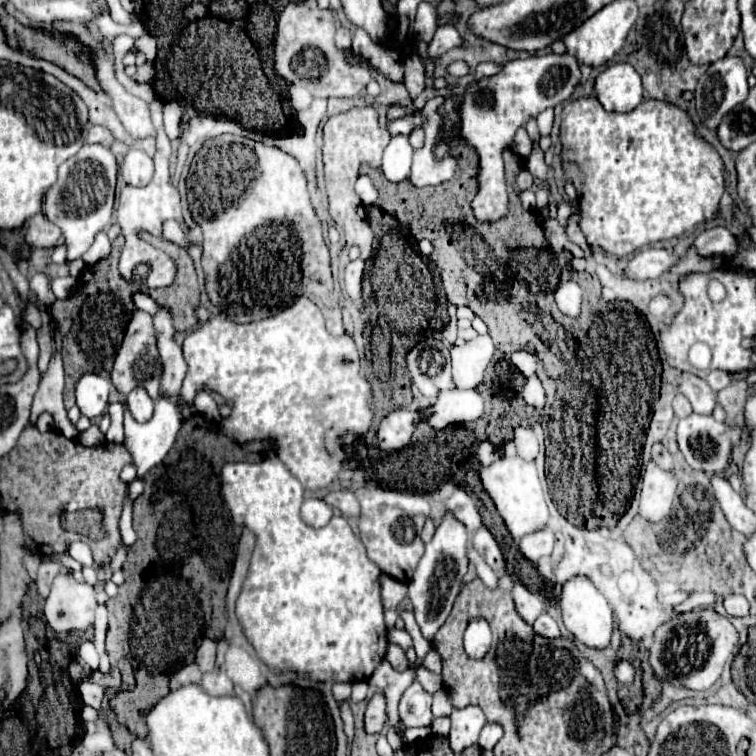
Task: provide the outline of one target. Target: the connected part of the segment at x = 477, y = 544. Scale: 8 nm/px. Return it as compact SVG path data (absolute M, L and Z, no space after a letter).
M480 527L480 529L474 533L472 545L474 545L474 549L484 557L484 561L486 561L496 573L502 573L502 571L504 571L502 551L500 551L498 543L494 541L492 533L490 533L486 527Z

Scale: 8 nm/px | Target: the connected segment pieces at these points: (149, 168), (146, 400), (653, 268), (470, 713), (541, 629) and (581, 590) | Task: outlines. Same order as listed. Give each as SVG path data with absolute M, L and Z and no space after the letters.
M130 149L120 165L120 173L126 183L130 185L148 185L154 175L152 157L146 155L142 149Z
M138 387L138 389L134 389L134 391L128 395L128 407L130 407L132 417L134 417L138 423L146 423L146 421L152 417L154 401L148 397L148 393L146 393L142 387Z
M646 247L628 263L626 275L632 279L654 279L674 265L676 257L670 247Z
M464 707L464 709L454 709L450 715L452 727L450 727L450 749L454 753L464 751L466 747L472 747L478 743L480 731L486 723L486 715L480 707Z
M542 613L536 621L534 621L534 631L542 637L548 637L548 639L554 639L554 637L560 637L560 629L558 629L558 623L548 615L548 613Z
M574 575L562 583L562 593L558 595L558 607L562 611L562 619L566 629L584 645L588 647L606 647L610 643L610 635L614 629L612 611L608 601L598 593L594 583L584 575Z

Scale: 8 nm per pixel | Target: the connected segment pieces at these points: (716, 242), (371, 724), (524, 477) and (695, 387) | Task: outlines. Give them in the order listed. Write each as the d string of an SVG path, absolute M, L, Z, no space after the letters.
M714 227L708 231L702 231L696 241L694 247L702 253L702 255L732 255L736 251L736 237L724 229L724 227Z
M374 693L374 697L368 701L368 709L366 709L366 717L364 717L364 725L368 733L380 733L384 729L388 721L386 715L386 699L382 693Z
M504 455L498 461L494 461L492 465L480 467L478 477L480 477L486 493L494 501L498 513L502 515L514 541L520 541L520 537L524 537L526 533L542 529L550 521L550 513L548 513L548 505L546 505L546 489L538 477L538 469L532 461L526 461L518 455L512 455L512 457Z
M688 375L686 381L680 385L680 393L688 397L694 413L712 415L712 411L716 407L716 393L704 379L700 379L696 375Z

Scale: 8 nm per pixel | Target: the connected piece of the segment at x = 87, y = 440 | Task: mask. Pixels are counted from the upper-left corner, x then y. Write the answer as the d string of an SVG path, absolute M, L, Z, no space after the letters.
M93 424L89 429L80 434L79 441L84 446L92 447L104 443L106 439L99 427Z

